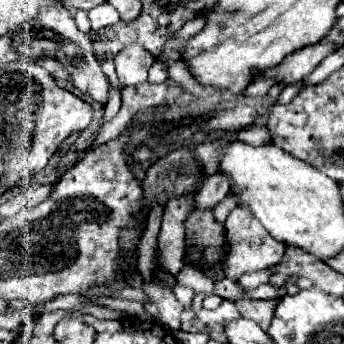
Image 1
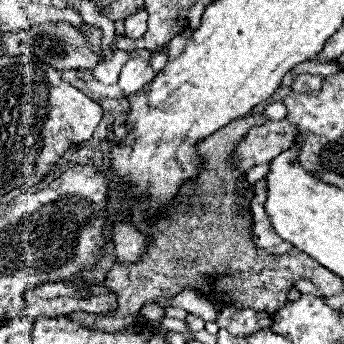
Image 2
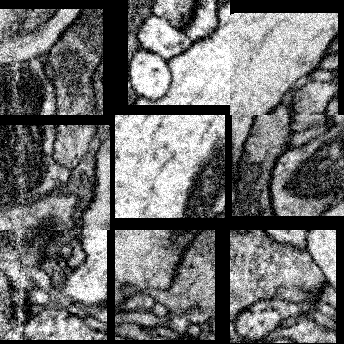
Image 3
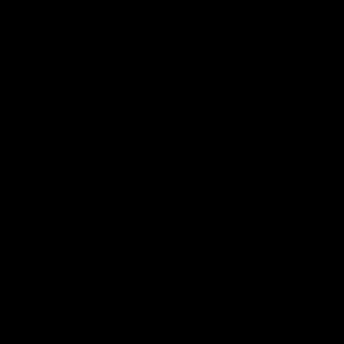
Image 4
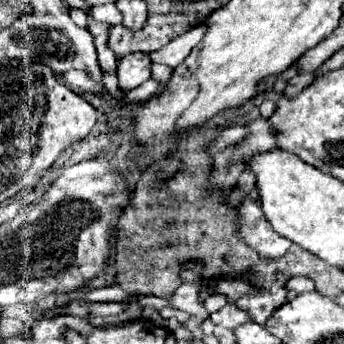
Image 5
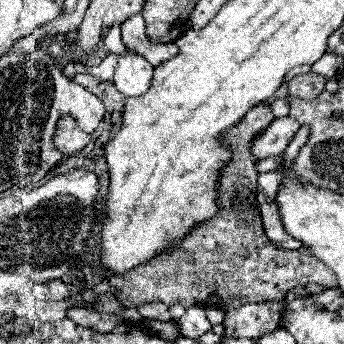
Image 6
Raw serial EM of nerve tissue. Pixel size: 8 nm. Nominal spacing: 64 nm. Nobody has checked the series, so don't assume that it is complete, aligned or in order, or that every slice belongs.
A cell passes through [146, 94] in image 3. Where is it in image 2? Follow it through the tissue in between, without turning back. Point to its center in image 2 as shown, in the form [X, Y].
[136, 73]

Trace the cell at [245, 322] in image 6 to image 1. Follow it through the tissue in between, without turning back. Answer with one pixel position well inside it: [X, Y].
[224, 315]

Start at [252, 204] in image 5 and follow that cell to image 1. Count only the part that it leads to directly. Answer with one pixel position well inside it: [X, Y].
[252, 248]

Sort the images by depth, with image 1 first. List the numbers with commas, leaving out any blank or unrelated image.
1, 5, 2, 6, 3

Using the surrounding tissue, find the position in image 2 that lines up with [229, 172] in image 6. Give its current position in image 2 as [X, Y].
[228, 176]

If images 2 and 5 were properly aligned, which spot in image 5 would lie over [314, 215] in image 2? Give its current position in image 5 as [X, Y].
[318, 211]

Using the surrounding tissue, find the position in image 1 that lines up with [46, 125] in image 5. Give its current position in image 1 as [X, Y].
[45, 122]

